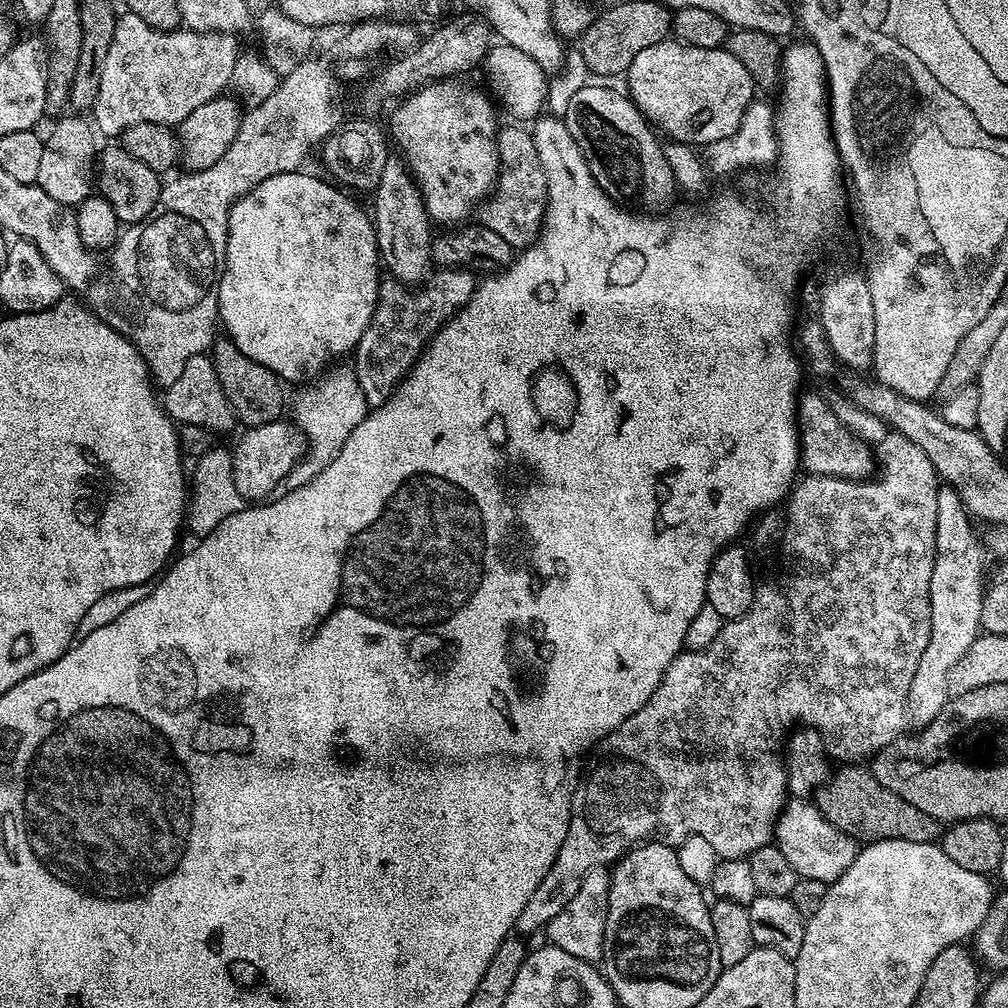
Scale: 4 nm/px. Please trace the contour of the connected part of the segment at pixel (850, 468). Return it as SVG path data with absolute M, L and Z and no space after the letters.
M806 392L798 400L800 458L803 471L813 476L837 476L843 480L869 479L878 464L873 449L862 437L856 436L838 420L820 392Z

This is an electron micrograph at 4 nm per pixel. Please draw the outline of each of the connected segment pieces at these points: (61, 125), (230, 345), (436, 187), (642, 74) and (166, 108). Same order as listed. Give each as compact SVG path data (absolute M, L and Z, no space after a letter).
M71 114L61 117L43 141L41 165L38 166L36 184L59 204L77 207L92 194L94 173L96 170L97 147L91 123L84 117L78 118Z
M227 338L213 339L210 345L210 359L216 368L218 382L221 383L221 388L225 392L235 419L240 424L251 426L281 419L283 412L280 411L283 408L285 411L286 400L284 404L280 377L274 375L270 370L266 370L266 366L254 362L254 358L246 358L246 354L242 354L242 350L238 350L236 343Z
M447 78L440 80L433 80L431 83L419 87L413 92L408 93L396 105L397 108L393 110L388 116L388 124L392 127L392 134L390 130L390 140L393 145L395 143L400 147L399 155L402 157L403 163L406 165L411 177L416 182L416 187L420 189L420 196L424 200L424 209L428 212L429 221L440 224L456 224L452 226L460 226L465 223L464 220L468 215L475 213L477 209L483 205L484 201L492 195L496 187L496 177L500 174L500 154L498 146L496 145L496 138L498 135L498 123L496 124L496 112L492 109L493 101L489 99L483 92L479 92L476 88L471 88L468 84L463 84L463 79L460 78Z
M675 38L663 40L641 50L634 57L634 62L630 62L626 79L627 95L645 119L661 133L664 131L668 140L677 140L693 146L707 146L734 134L754 99L750 70L746 70L746 66L742 66L742 62L738 62L738 58L734 58L734 54L730 54L727 47L703 49Z
M124 14L117 19L114 38L102 61L96 100L90 109L90 120L101 136L123 137L124 131L138 122L158 122L178 126L198 106L221 95L230 83L234 62L240 53L237 37L224 32L163 32L152 29L140 17Z

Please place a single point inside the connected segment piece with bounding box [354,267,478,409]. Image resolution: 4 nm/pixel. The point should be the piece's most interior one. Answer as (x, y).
(405, 319)

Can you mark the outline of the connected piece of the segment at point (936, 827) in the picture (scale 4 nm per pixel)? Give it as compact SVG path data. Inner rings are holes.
M848 764L845 768L837 767L832 775L821 788L816 789L814 793L814 803L816 809L822 813L826 819L834 826L846 834L850 834L858 842L875 842L878 840L905 840L906 842L926 842L935 844L941 839L942 824L941 821L930 818L930 814L918 810L911 802L906 802L894 790L886 790L878 778L874 778L871 767L864 766L859 768L856 764Z

